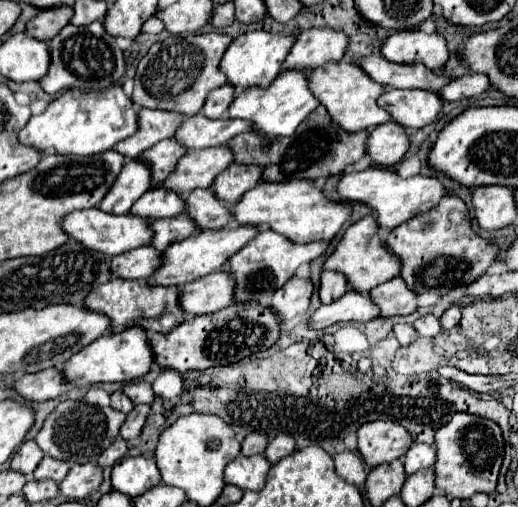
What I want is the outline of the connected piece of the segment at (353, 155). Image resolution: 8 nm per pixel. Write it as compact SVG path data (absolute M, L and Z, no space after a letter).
M319 105L303 125L291 137L275 137L269 149L263 151L263 135L261 133L241 133L229 141L229 147L235 151L235 163L247 165L263 165L263 179L265 181L291 181L291 179L323 179L331 175L343 175L347 165L357 163L361 157L367 155L367 137L369 131L349 133L335 125L329 111Z

